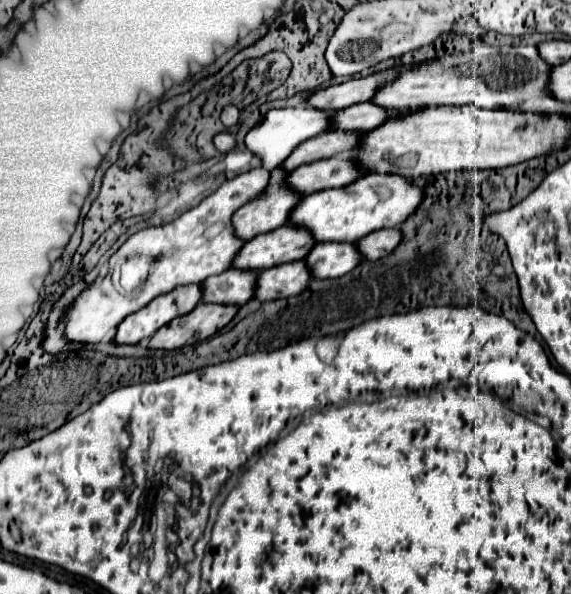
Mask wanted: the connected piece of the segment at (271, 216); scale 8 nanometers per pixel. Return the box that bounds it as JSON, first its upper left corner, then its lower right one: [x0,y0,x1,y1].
[233,167,303,241]

